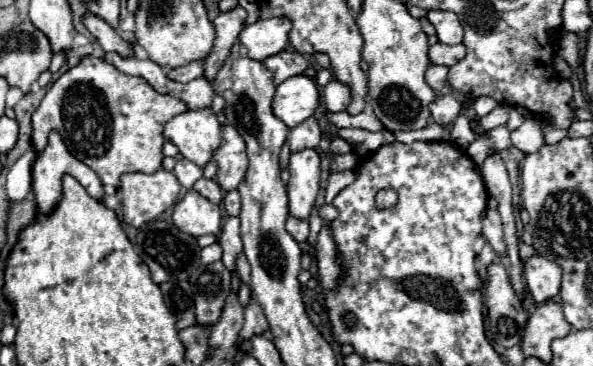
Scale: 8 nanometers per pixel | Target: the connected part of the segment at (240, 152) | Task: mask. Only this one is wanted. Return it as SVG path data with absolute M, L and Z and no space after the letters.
M222 126L222 134L226 144L214 154L214 160L220 166L216 180L220 188L228 192L236 190L236 186L244 182L244 174L248 172L248 156L244 150L244 140L240 138L240 134L236 134L234 126Z

